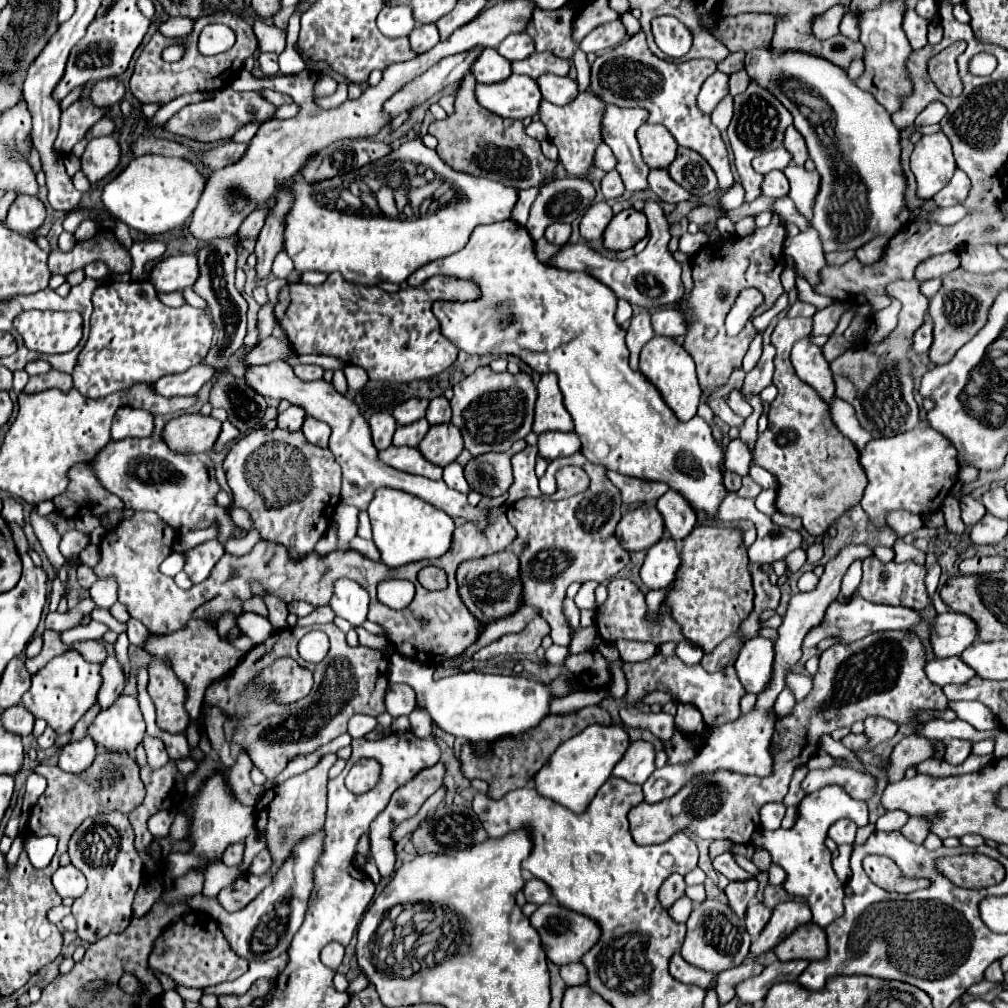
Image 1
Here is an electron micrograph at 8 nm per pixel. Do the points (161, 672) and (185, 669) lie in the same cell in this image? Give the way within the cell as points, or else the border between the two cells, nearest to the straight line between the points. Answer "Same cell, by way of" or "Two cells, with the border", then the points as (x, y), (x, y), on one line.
Two cells, with the border (153, 657), (168, 661), (176, 676), (184, 683), (187, 690), (185, 709), (188, 712), (191, 723)

